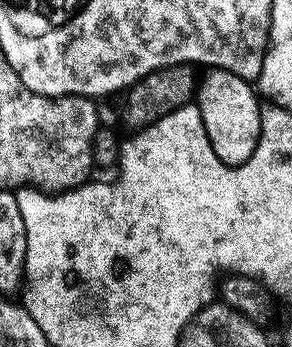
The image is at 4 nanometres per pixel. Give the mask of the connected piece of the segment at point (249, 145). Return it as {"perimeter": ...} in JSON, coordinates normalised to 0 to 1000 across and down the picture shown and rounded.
{"perimeter":[[[757,196],[723,199],[705,213],[705,231],[688,233],[678,259],[678,308],[699,372],[726,412],[733,444],[747,444],[747,455],[774,481],[812,484],[818,473],[839,473],[863,452],[890,406],[897,300],[853,233]]]}

